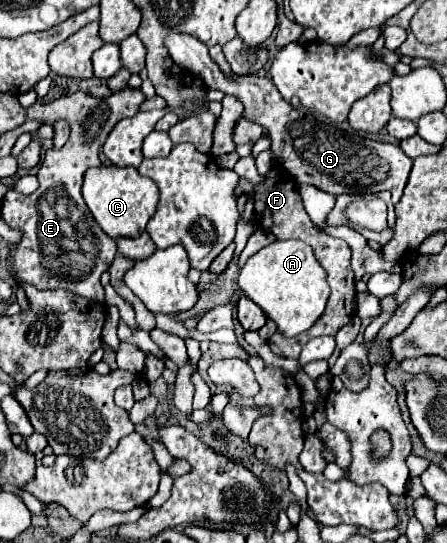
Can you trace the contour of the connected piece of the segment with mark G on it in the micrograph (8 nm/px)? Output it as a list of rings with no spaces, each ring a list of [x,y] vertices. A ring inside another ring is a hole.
[[[170,35],[166,37],[166,47],[176,65],[200,77],[208,89],[220,89],[226,95],[238,97],[244,105],[244,117],[262,125],[272,139],[272,151],[280,165],[292,175],[296,183],[310,183],[330,195],[350,193],[380,193],[390,191],[392,201],[398,203],[406,187],[412,159],[402,153],[398,145],[370,141],[362,137],[352,137],[342,129],[316,121],[310,111],[294,109],[288,101],[282,99],[278,89],[268,77],[260,75],[224,75],[216,61],[212,61],[208,47],[190,35]],[[284,161],[284,163],[282,163]]]

